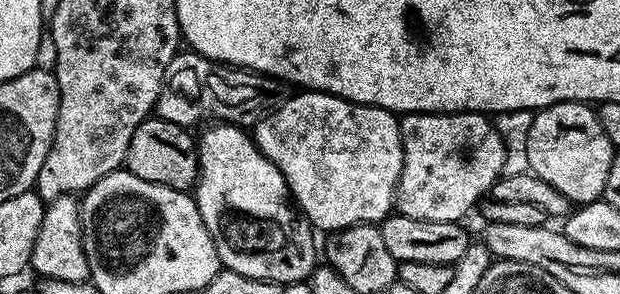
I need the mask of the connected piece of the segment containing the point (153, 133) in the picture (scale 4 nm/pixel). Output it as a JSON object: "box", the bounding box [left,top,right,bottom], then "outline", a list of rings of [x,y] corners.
{"box":[125,116,199,192],"outline":[[[148,116],[138,128],[133,132],[127,148],[127,161],[125,169],[133,176],[141,176],[141,180],[149,180],[153,184],[168,186],[174,190],[184,192],[190,191],[194,187],[199,176],[199,151],[194,137],[190,138],[188,131],[184,127],[167,122],[158,116]]]}

